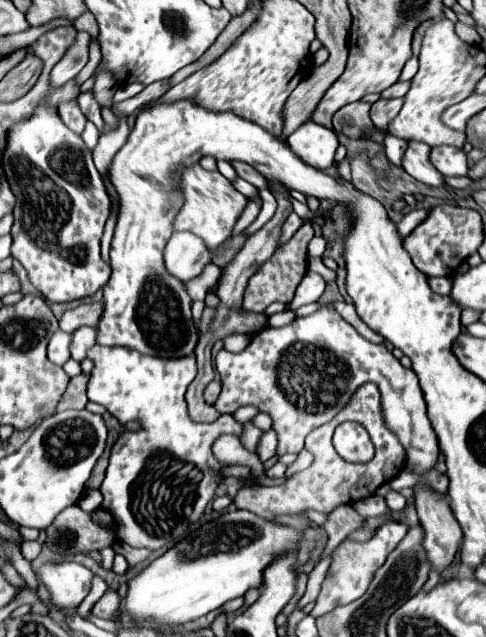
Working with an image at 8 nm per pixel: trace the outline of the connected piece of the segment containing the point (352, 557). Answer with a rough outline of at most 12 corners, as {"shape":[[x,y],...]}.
{"shape":[[386,523],[370,541],[342,541],[312,609],[320,617],[362,597],[404,523]]}

